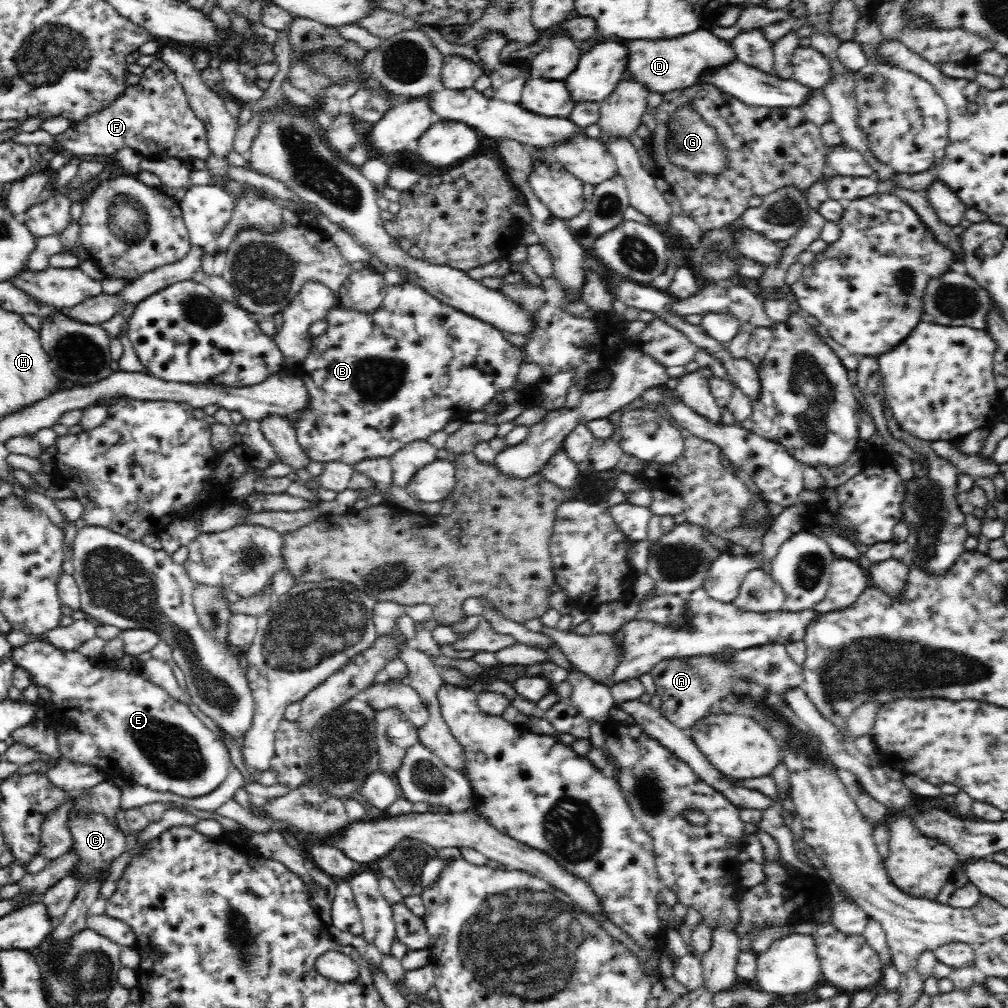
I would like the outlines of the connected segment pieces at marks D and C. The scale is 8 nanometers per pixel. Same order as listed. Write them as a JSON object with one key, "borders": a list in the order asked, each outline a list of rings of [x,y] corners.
{"borders":[[[[701,29],[670,39],[624,39],[622,43],[628,49],[628,64],[622,79],[636,81],[644,85],[648,91],[662,94],[688,88],[698,83],[698,74],[710,70],[712,66],[737,59],[730,43],[717,38],[710,29]]],[[[99,812],[93,815],[86,815],[85,817],[78,817],[77,819],[70,819],[67,821],[67,825],[71,830],[71,835],[74,838],[74,845],[72,845],[72,851],[80,855],[82,863],[76,868],[76,873],[82,873],[84,875],[84,881],[91,880],[95,874],[89,872],[89,867],[94,869],[94,872],[99,869],[106,869],[108,871],[111,868],[111,863],[115,858],[118,858],[126,851],[126,838],[122,831],[118,831],[116,827],[112,827],[106,817]]]]}

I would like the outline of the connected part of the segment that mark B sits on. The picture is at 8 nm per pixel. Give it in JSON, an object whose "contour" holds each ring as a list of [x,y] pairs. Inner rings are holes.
{"contour":[[[402,282],[390,285],[380,308],[374,312],[360,312],[353,308],[346,308],[339,303],[323,318],[326,321],[326,330],[312,338],[310,350],[306,354],[304,362],[300,363],[304,378],[300,378],[306,386],[309,395],[309,406],[299,410],[299,416],[292,419],[293,430],[300,449],[311,460],[318,462],[342,462],[354,466],[364,459],[393,455],[396,451],[405,448],[415,441],[426,440],[431,434],[443,430],[449,420],[464,419],[473,411],[482,411],[501,391],[510,389],[517,384],[518,371],[522,363],[522,351],[520,347],[506,341],[500,329],[493,324],[478,320],[478,317],[470,316],[465,312],[452,308],[439,298],[432,296],[420,285]]]}

